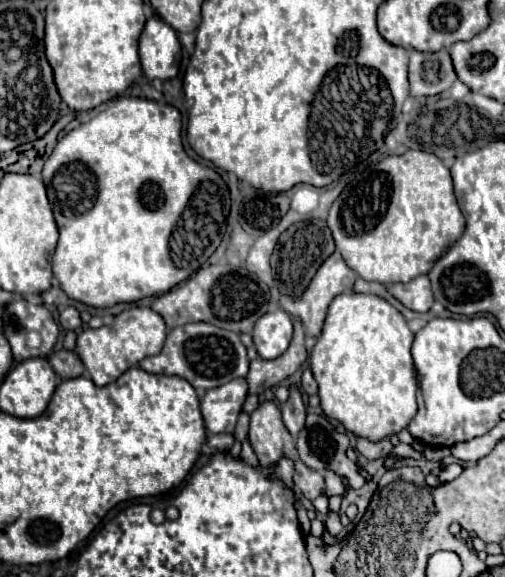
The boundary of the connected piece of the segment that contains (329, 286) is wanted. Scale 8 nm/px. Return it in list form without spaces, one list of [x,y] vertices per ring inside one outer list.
[[[335,251],[329,259],[325,259],[325,265],[321,265],[321,269],[317,271],[317,277],[313,277],[313,281],[309,283],[309,289],[307,289],[297,301],[293,301],[291,297],[285,297],[285,295],[283,295],[279,303],[281,303],[281,307],[283,307],[289,315],[297,315],[297,317],[303,321],[303,325],[305,325],[307,337],[315,339],[315,337],[321,335],[321,329],[323,329],[323,323],[325,323],[325,317],[327,317],[327,307],[329,307],[329,303],[331,303],[337,295],[347,293],[347,291],[353,291],[355,279],[357,279],[357,273],[355,273],[353,269],[349,269],[347,263],[343,261],[341,253]]]

